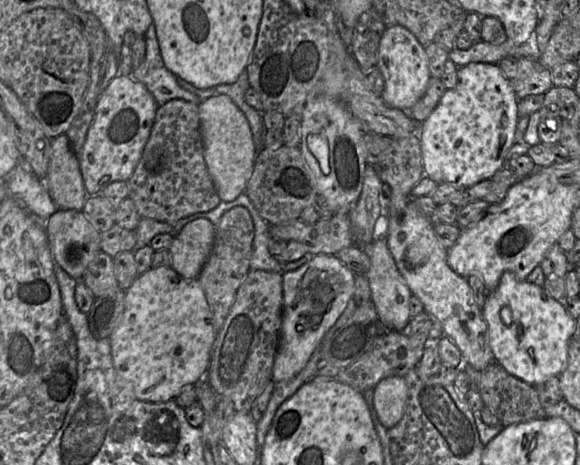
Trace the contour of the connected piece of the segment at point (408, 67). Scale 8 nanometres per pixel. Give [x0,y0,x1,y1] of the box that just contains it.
[376,26,431,111]

